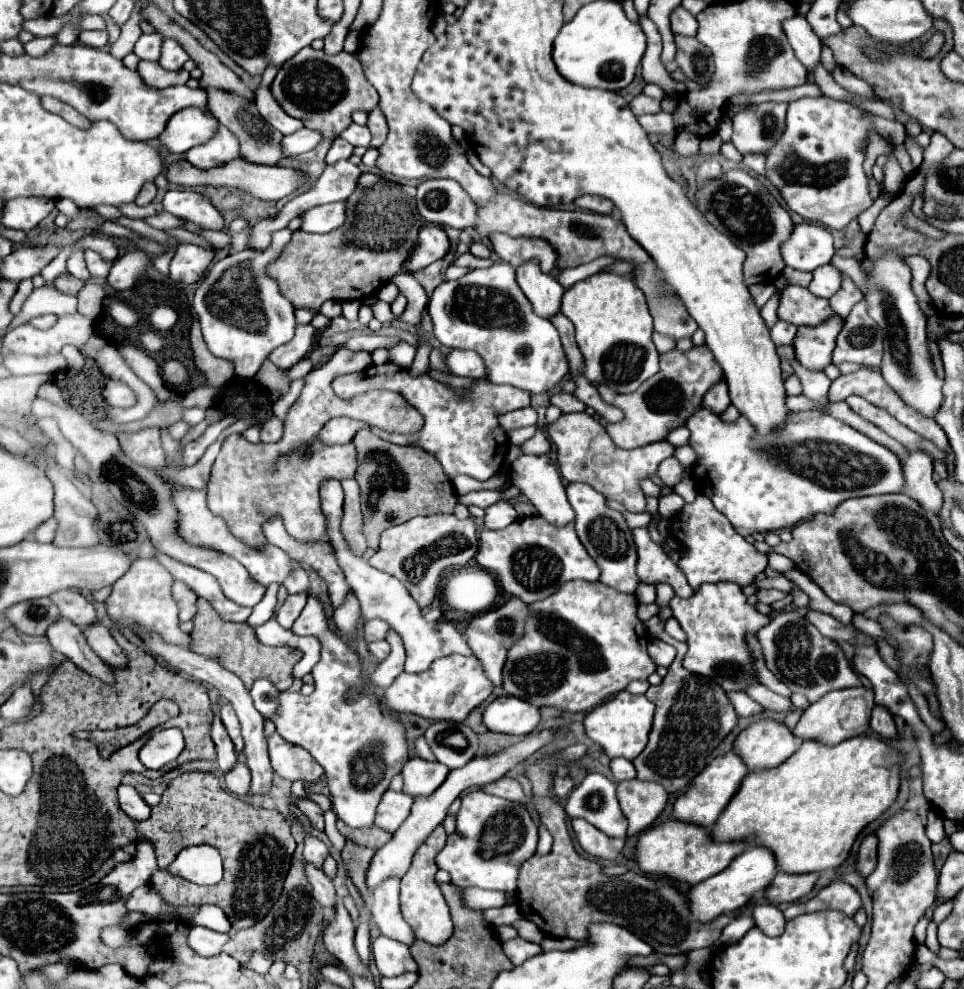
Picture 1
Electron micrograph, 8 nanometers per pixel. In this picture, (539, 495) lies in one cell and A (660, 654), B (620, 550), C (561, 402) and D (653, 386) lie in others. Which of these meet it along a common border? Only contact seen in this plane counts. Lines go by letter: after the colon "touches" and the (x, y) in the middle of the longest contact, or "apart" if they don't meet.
A: apart
B: touches (569, 503)
C: apart
D: apart

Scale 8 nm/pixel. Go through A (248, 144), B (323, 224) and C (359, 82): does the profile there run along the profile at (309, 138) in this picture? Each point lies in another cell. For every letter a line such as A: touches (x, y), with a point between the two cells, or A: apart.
A: touches (281, 148)
B: apart
C: touches (315, 130)

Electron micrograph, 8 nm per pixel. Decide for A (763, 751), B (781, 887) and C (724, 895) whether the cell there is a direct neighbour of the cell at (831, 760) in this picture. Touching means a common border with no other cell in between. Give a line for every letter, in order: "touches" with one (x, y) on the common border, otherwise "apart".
A: touches (778, 764)
B: touches (798, 873)
C: touches (770, 849)

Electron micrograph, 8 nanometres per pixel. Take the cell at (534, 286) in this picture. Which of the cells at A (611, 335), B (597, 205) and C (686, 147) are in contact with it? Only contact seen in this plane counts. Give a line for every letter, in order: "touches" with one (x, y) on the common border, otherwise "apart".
A: touches (560, 300)
B: apart
C: apart

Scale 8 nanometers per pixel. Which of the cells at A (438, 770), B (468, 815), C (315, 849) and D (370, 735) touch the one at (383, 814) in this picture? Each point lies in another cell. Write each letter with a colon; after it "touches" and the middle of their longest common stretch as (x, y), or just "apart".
A: touches (406, 794)
B: apart
C: apart
D: touches (377, 806)

